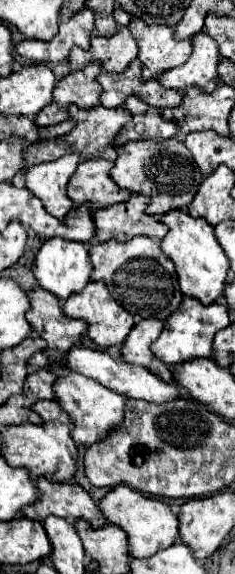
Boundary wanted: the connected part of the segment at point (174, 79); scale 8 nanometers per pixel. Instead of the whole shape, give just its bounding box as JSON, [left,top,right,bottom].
[159,33,219,93]

